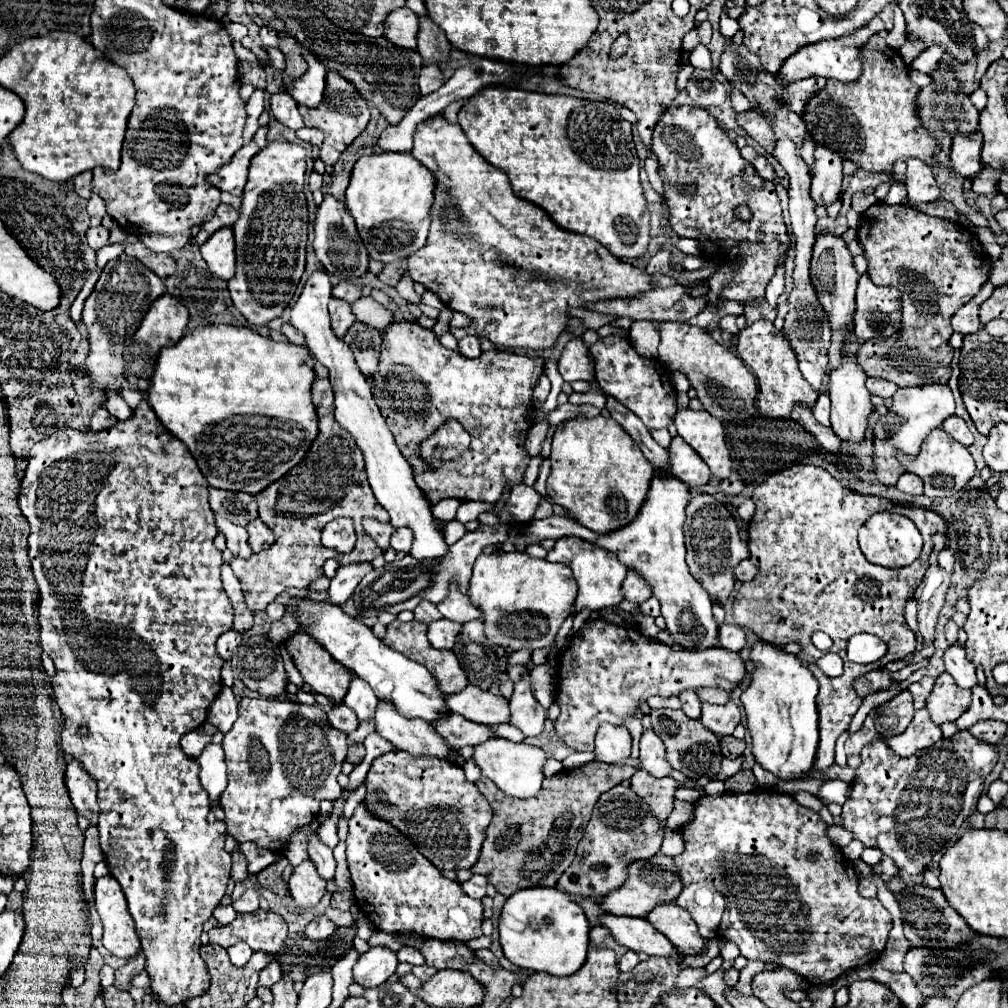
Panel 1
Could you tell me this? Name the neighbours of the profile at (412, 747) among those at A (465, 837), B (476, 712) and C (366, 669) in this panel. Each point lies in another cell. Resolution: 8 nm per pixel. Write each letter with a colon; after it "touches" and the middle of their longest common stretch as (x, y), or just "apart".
A: touches (429, 756)
B: apart
C: touches (403, 715)

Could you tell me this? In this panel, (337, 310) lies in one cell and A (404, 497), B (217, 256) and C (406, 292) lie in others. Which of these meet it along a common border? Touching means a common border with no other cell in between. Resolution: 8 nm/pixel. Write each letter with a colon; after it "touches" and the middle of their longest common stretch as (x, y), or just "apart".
A: touches (329, 321)
B: apart
C: apart

